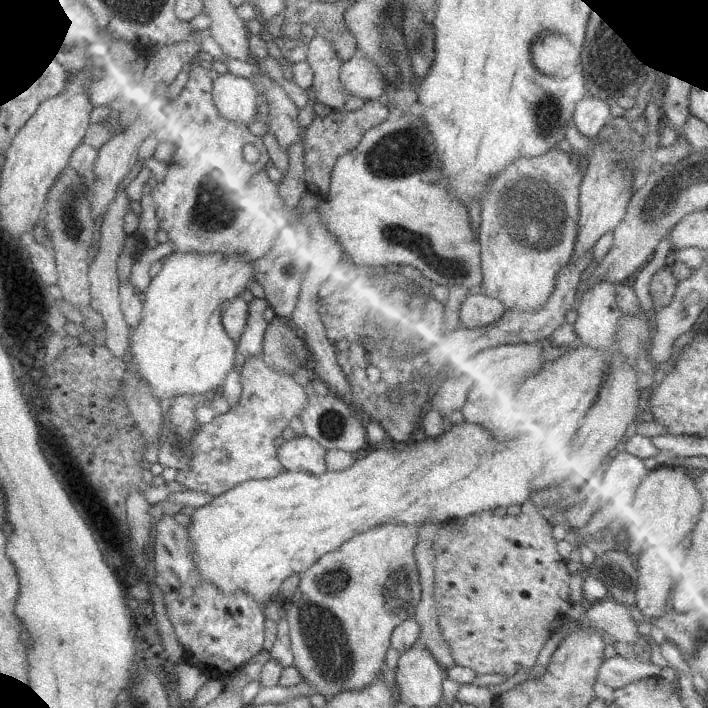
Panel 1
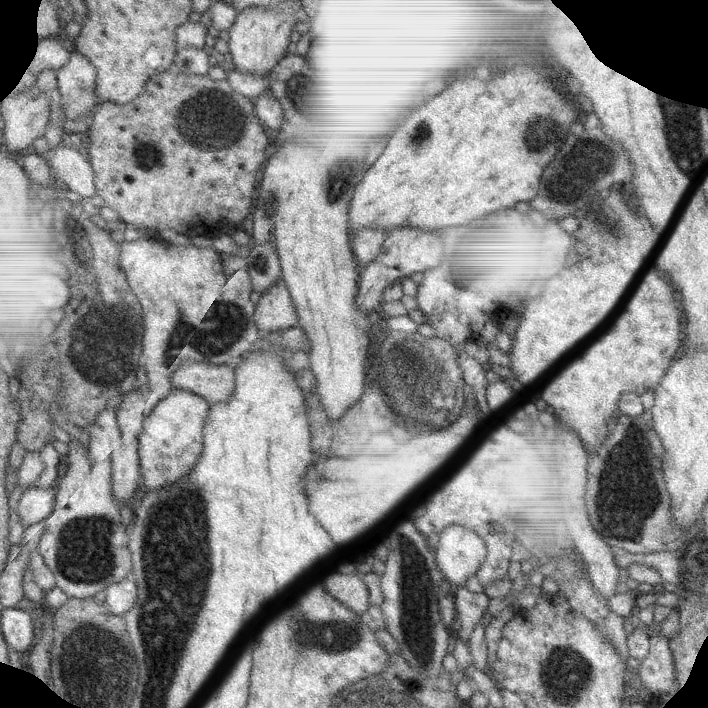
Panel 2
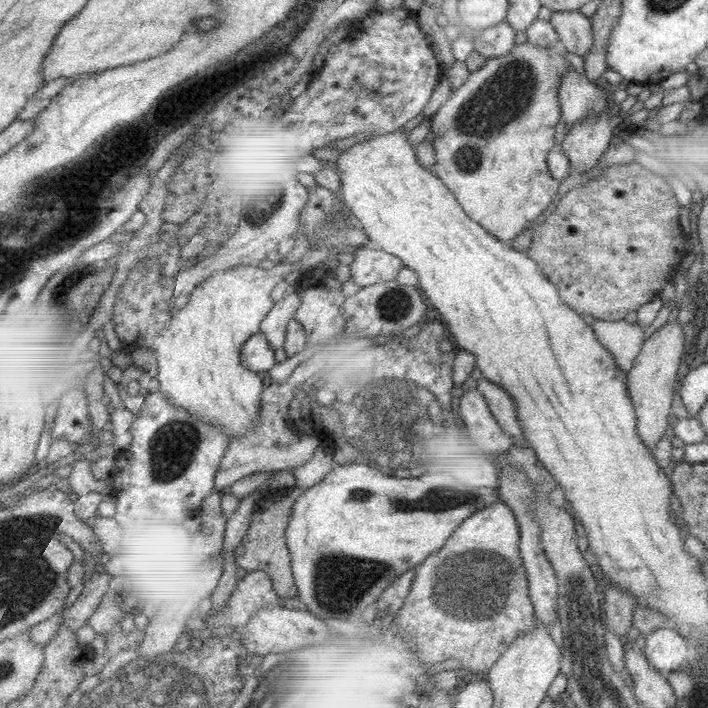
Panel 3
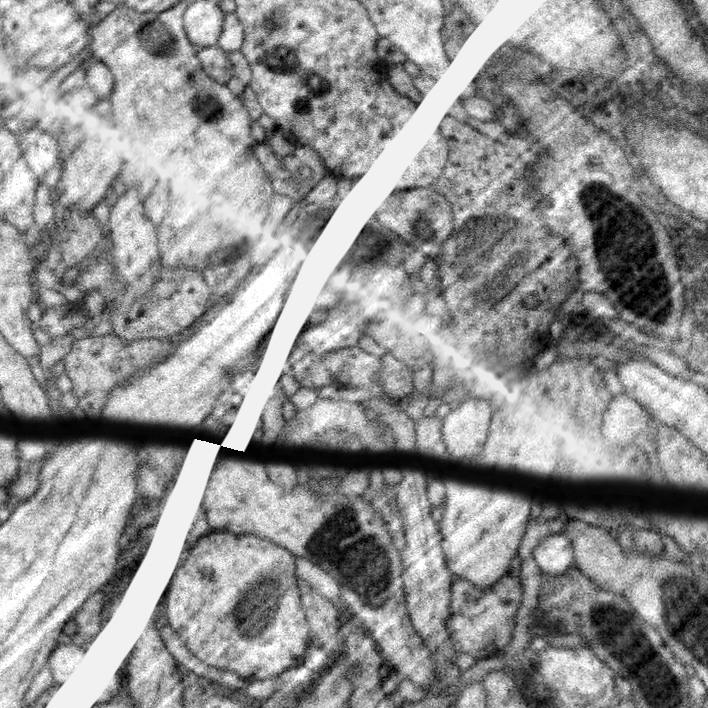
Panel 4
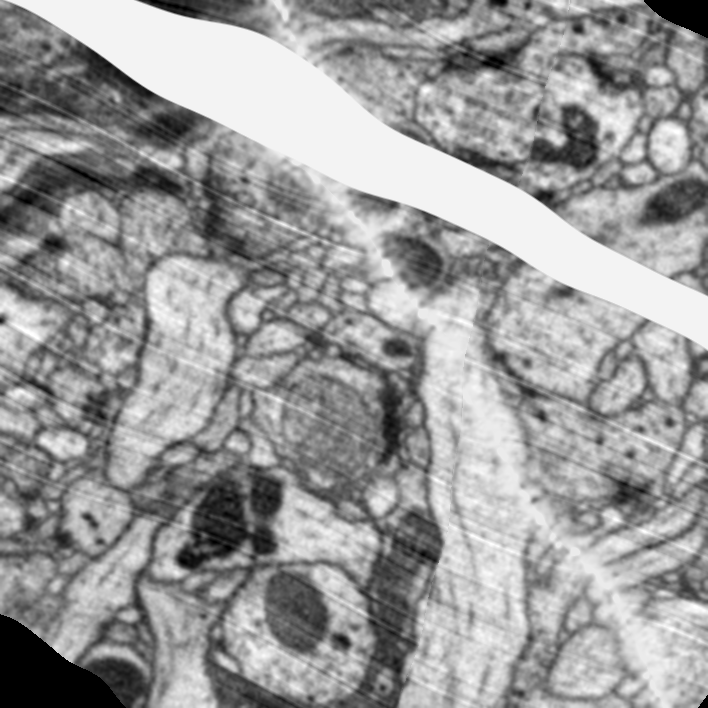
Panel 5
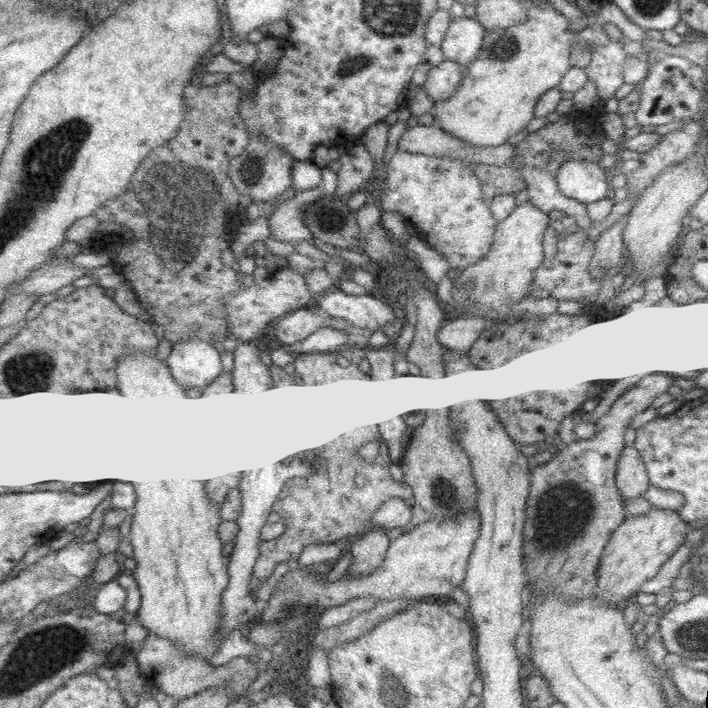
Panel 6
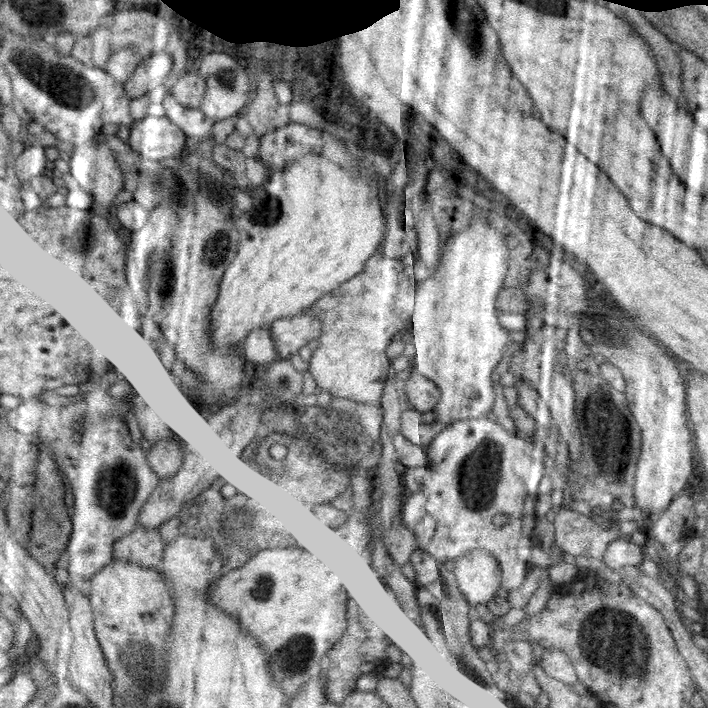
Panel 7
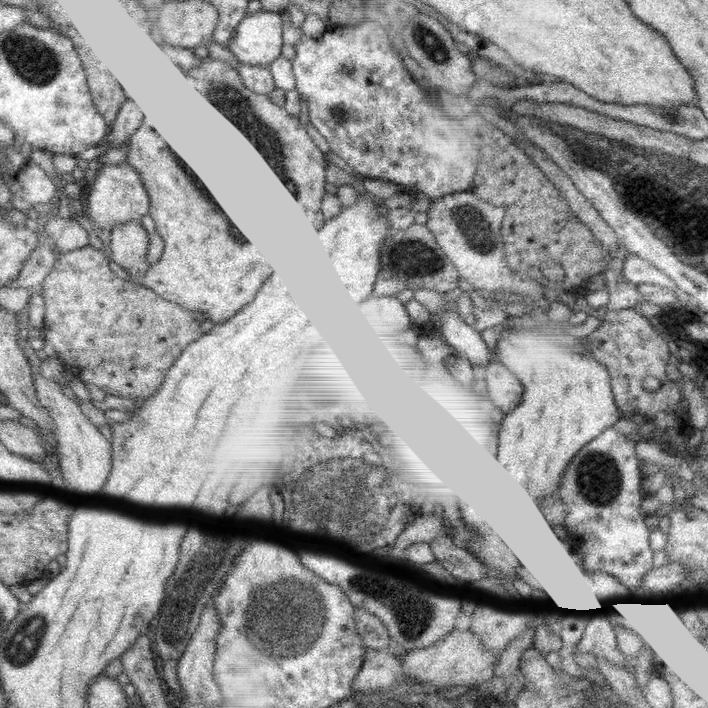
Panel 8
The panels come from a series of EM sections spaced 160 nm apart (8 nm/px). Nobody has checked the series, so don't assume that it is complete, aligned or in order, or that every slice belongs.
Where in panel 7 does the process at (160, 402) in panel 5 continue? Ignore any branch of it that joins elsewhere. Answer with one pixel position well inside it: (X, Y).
(452, 338)

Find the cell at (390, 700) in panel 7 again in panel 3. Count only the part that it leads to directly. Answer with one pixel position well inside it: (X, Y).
(255, 592)

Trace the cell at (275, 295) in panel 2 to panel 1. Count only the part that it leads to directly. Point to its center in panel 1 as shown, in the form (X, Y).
(449, 395)

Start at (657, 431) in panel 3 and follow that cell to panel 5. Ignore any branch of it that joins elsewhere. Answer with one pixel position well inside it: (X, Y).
(665, 523)

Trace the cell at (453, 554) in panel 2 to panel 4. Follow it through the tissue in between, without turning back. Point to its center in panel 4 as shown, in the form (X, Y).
(553, 556)

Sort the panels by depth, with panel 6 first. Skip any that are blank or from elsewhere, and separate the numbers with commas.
6, 4, 5, 8, 3, 1, 7, 2

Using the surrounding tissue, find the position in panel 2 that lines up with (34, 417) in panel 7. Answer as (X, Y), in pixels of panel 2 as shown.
(138, 257)

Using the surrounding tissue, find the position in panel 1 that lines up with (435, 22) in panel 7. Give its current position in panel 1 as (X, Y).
(54, 647)

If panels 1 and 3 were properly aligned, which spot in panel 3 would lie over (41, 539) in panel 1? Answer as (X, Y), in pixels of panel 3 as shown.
(210, 23)

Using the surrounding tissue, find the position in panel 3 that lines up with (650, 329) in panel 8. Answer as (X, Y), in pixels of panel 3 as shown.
(133, 281)

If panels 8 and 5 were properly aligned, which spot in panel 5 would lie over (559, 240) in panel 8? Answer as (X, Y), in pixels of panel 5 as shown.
(260, 161)

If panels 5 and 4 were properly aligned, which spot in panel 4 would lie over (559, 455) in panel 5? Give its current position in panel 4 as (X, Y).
(144, 306)

